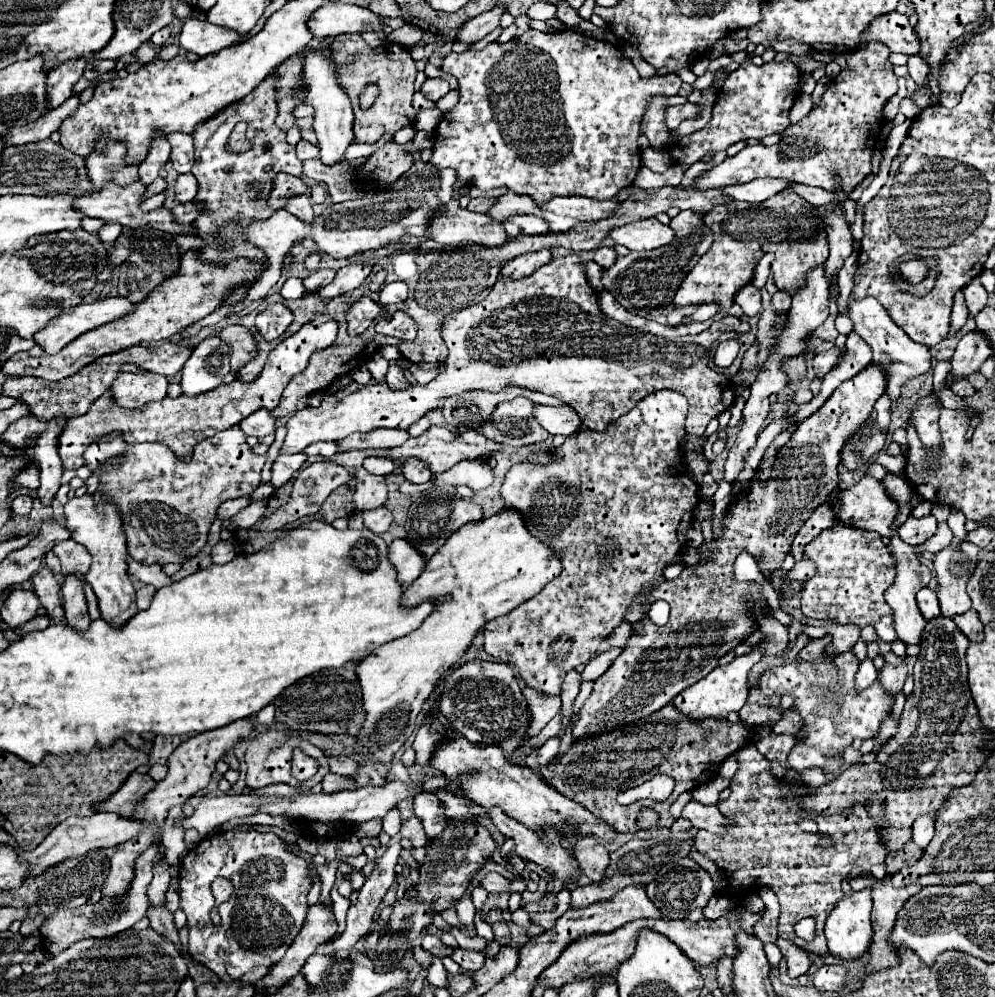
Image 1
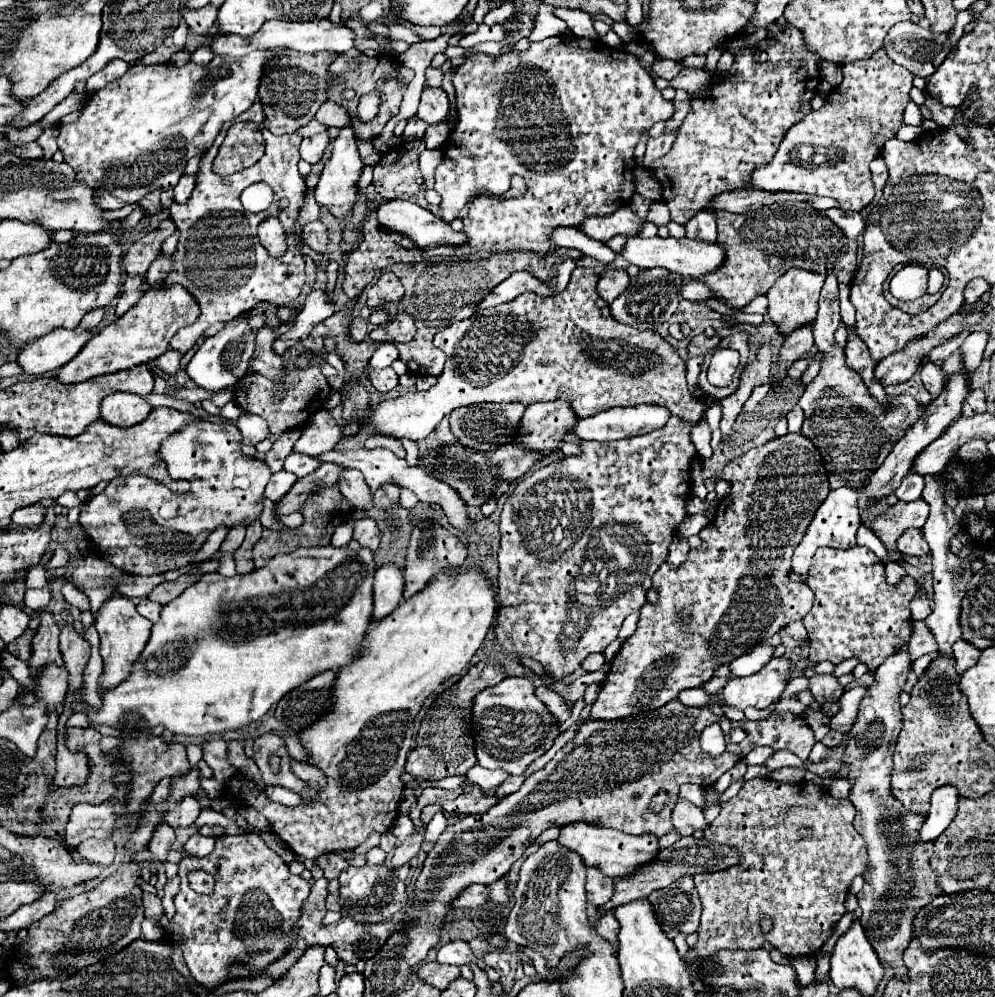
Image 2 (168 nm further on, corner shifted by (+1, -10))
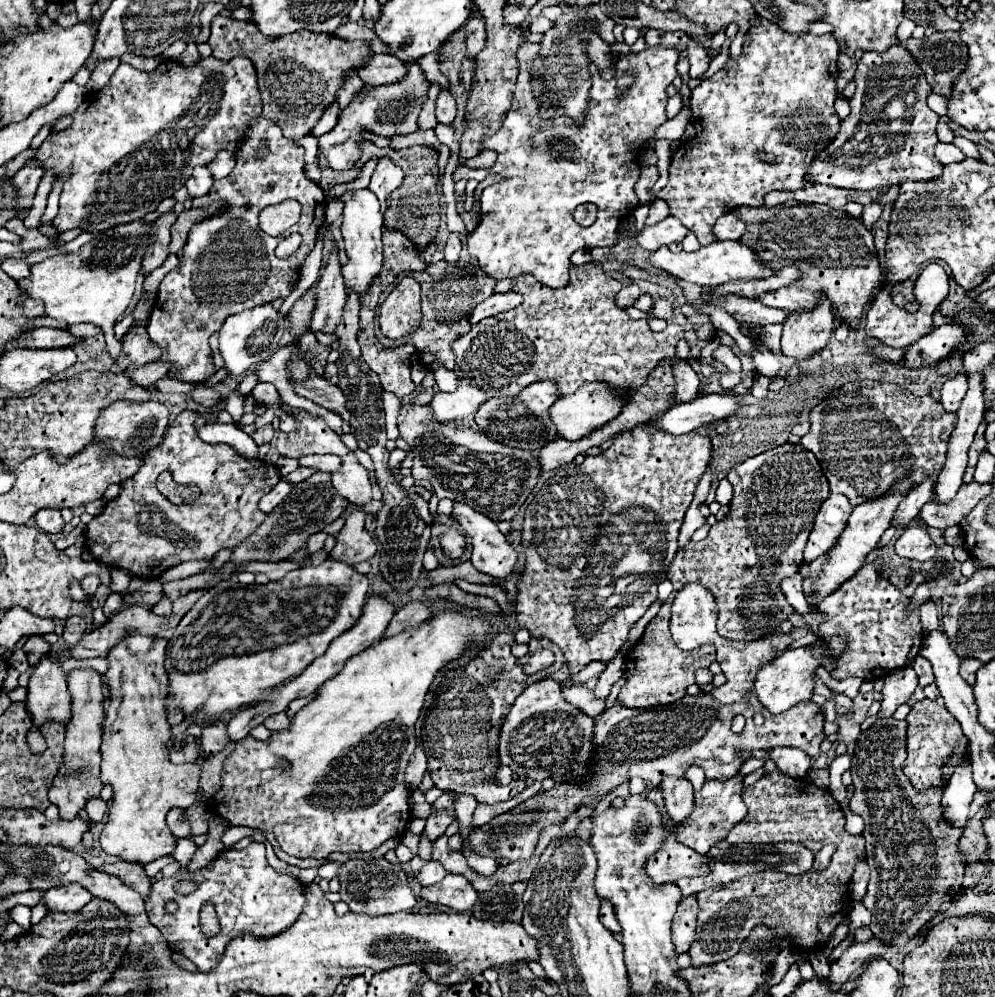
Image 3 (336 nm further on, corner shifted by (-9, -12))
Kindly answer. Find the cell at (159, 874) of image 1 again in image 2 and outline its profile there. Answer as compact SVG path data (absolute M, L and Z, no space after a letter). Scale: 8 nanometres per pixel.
M164 821L164 823L156 825L156 831L154 831L152 839L150 839L148 849L156 859L160 859L164 863L166 861L166 853L170 851L172 843L174 843L174 829Z

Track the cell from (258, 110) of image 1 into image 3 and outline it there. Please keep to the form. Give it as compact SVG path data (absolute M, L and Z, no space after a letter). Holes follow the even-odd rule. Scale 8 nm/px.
M262 115L254 117L246 127L234 157L236 167L232 173L214 181L204 197L192 201L192 207L196 209L210 203L222 203L222 211L192 225L184 245L184 255L178 267L162 279L148 319L150 339L164 347L162 361L174 363L180 369L180 381L206 381L214 373L214 363L208 359L208 337L222 327L226 317L256 305L266 305L278 297L286 299L296 289L300 265L314 249L318 229L324 225L326 197L320 185L304 173L304 147L286 139L276 123L270 123L270 119ZM260 139L266 141L270 155L256 161L254 153L260 147ZM286 199L296 199L304 207L304 213L286 233L270 237L260 229L258 213L264 207ZM290 233L300 233L302 245L290 259L282 261L274 255L274 249L280 239Z

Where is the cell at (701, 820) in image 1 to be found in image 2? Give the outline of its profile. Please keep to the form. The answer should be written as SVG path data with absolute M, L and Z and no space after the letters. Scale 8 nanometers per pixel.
M678 799L672 809L672 823L680 835L692 835L696 829L706 829L704 811L686 799Z

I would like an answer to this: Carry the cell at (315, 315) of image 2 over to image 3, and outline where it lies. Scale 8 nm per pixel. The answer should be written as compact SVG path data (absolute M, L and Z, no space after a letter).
M288 343L288 345L282 345L266 363L258 365L258 377L260 381L270 381L276 385L276 389L280 391L282 399L286 405L290 407L298 407L298 409L304 409L304 411L310 411L312 415L324 419L336 433L342 433L342 417L336 413L336 411L328 411L324 409L322 405L316 405L314 401L310 399L304 399L304 397L298 397L292 389L292 385L288 383L288 361L298 353L298 347L294 343Z

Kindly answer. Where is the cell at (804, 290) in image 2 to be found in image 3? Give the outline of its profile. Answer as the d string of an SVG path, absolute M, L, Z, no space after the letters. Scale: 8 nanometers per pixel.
M826 295L810 311L792 311L784 321L782 353L794 359L806 359L818 353L834 331L834 311Z

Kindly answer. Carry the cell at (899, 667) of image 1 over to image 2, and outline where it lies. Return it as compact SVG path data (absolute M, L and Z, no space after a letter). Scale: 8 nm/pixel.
M902 649L888 657L878 669L876 679L868 687L860 707L856 723L850 729L850 739L842 755L842 763L848 767L846 779L852 789L848 801L856 809L854 829L864 837L868 849L868 871L864 873L864 887L856 895L862 909L860 923L864 933L878 953L884 965L892 965L896 977L906 977L906 967L902 963L902 953L912 939L912 921L916 913L928 905L934 897L942 895L938 885L938 873L930 867L932 841L920 841L920 825L924 815L908 813L890 789L892 755L896 747L898 733L902 729L902 713L898 705L898 695L904 689L906 677L910 673L908 649Z

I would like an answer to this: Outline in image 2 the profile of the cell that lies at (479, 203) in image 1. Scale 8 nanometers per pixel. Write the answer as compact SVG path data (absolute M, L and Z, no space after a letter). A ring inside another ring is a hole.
M560 35L560 37L550 37L538 43L530 43L530 47L526 51L510 51L500 55L498 59L484 55L484 53L476 53L470 55L466 59L466 63L462 63L456 69L454 75L454 87L456 87L456 99L458 99L458 123L454 127L454 131L448 137L448 143L444 143L444 157L442 163L436 167L436 185L434 189L442 195L442 203L440 203L440 217L444 221L452 221L462 207L466 207L466 203L472 201L468 215L462 219L464 223L464 233L468 237L466 245L488 251L486 247L496 247L500 245L500 249L494 249L496 253L510 253L510 251L532 251L540 257L552 253L554 249L558 249L552 243L552 233L556 227L580 227L584 223L584 217L606 217L608 213L620 209L620 205L628 205L630 197L634 195L634 169L636 169L636 161L634 161L634 147L640 141L642 133L650 131L650 127L658 121L666 121L672 117L674 113L674 105L672 101L664 101L662 93L654 87L654 79L650 77L650 73L640 65L638 57L626 51L618 51L618 49L610 49L606 47L602 41L592 41L592 39L580 39L574 35ZM512 175L522 175L526 181L526 193L522 197L512 197L512 199L504 199L500 195L504 195L508 191L510 185L510 177Z

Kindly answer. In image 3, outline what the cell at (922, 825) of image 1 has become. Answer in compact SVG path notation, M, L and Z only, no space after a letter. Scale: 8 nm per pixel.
M970 765L958 767L958 771L954 771L950 783L946 783L942 793L942 813L952 827L966 825L974 793L976 793L976 783L972 781Z

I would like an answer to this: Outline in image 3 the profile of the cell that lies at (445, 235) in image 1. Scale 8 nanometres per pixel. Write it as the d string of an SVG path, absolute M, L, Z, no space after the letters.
M306 135L306 139L300 139L302 147L306 149L306 163L314 163L318 159L318 141L314 135Z

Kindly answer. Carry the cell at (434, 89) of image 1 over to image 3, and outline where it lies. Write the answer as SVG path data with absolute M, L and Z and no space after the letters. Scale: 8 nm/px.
M442 89L436 99L436 119L438 123L452 123L456 117L456 101L448 89Z

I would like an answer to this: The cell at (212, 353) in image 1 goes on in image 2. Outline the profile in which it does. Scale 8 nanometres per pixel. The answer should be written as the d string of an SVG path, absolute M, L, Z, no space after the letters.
M242 315L238 321L230 321L226 323L216 335L208 337L202 347L198 349L198 353L192 357L192 361L188 363L186 373L190 375L190 379L208 391L216 391L216 389L226 389L234 383L238 383L244 375L246 375L246 367L248 361L254 355L256 349L256 331L250 329L248 325L248 315Z

